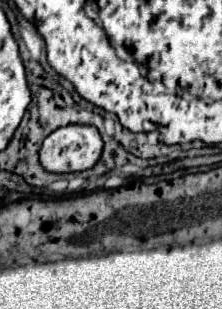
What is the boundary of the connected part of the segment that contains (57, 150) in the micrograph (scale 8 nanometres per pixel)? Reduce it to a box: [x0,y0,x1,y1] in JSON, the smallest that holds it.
[39,124,103,172]

